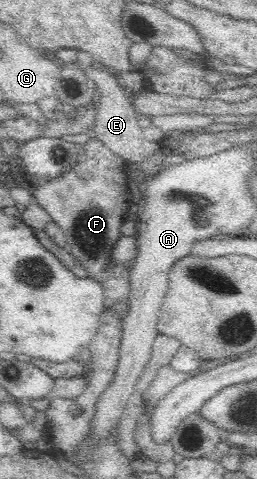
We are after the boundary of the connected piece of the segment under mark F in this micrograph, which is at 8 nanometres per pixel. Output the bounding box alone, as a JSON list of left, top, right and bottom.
[32,136,132,318]

